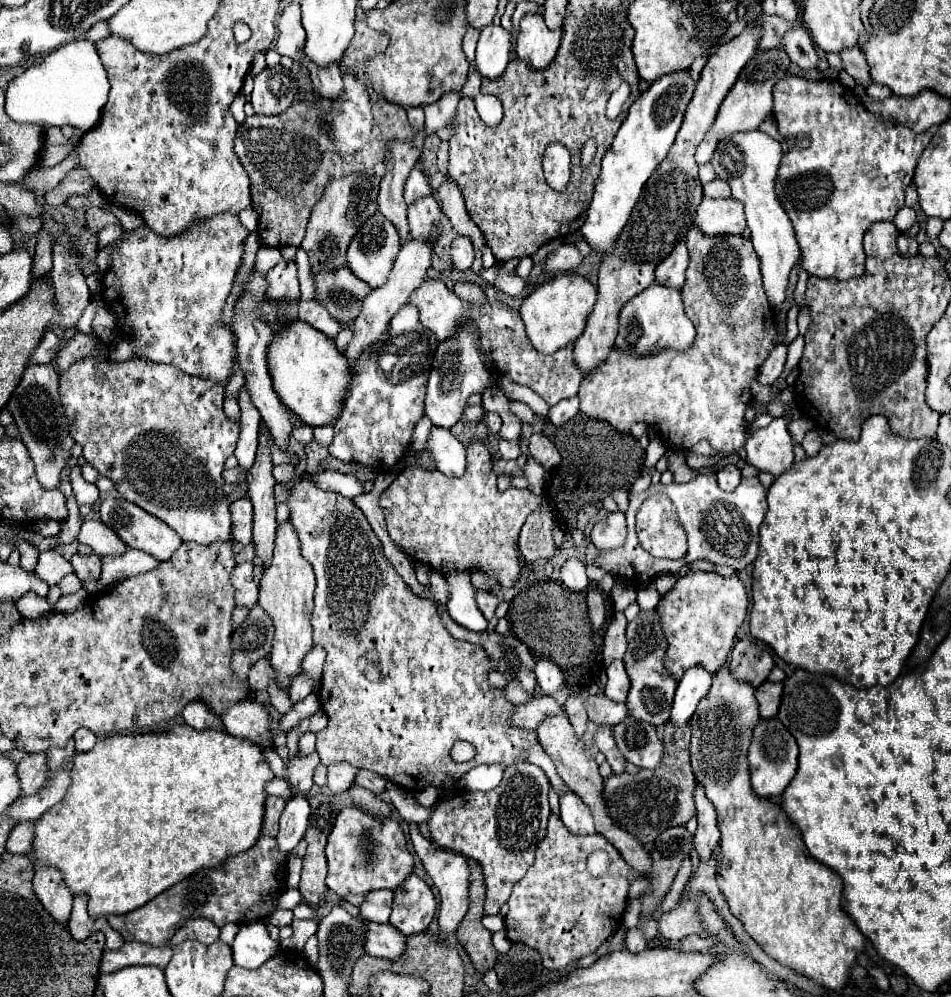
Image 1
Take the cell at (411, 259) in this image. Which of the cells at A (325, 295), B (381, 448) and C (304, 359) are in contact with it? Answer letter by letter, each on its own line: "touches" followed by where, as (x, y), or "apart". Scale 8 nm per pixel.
A: touches (361, 306)
B: touches (379, 337)
C: touches (347, 361)

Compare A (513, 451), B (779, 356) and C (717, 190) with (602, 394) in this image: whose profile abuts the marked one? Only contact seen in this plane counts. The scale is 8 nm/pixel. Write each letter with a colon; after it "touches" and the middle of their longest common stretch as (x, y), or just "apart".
A: apart
B: touches (764, 361)
C: apart

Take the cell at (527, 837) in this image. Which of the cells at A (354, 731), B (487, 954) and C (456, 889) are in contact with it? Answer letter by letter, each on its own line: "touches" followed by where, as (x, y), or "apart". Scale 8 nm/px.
A: touches (516, 765)
B: touches (483, 880)
C: touches (446, 848)

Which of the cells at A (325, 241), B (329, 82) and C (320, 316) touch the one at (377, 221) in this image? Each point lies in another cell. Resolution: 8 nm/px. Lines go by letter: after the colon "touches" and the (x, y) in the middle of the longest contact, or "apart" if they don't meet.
A: touches (357, 233)
B: apart
C: apart

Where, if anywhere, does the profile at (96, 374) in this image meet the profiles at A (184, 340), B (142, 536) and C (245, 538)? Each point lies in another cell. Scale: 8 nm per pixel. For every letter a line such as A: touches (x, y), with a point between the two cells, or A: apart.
A: touches (179, 369)
B: touches (151, 514)
C: touches (230, 521)

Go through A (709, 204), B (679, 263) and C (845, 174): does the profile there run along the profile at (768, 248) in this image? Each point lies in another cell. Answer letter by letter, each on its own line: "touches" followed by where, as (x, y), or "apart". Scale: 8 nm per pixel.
A: touches (743, 209)
B: apart
C: touches (784, 209)

